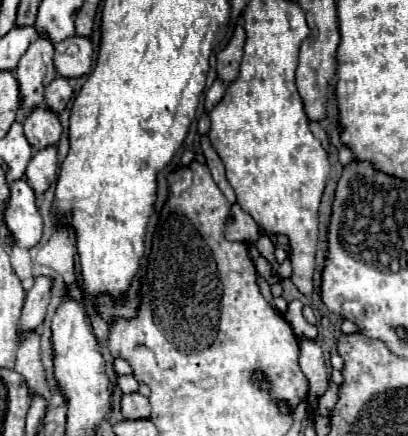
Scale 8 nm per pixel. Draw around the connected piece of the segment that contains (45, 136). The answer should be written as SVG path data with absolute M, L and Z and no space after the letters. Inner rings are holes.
M46 106L32 108L24 120L24 134L28 142L34 146L34 150L58 144L62 134L62 124L58 120L58 114L48 110Z

